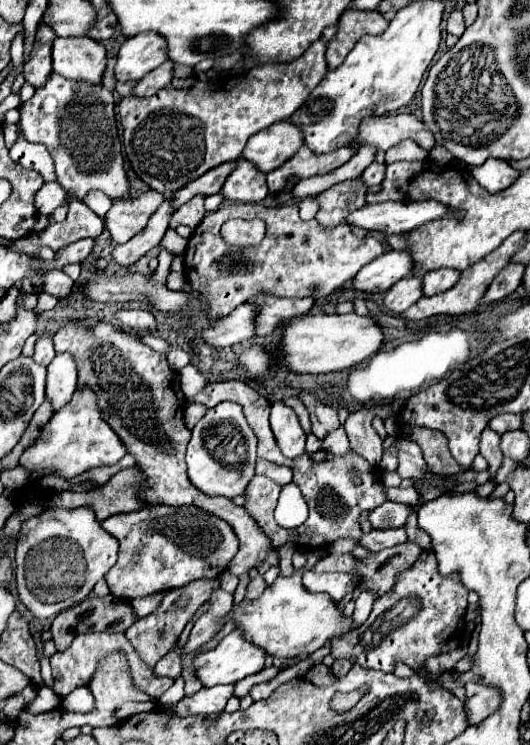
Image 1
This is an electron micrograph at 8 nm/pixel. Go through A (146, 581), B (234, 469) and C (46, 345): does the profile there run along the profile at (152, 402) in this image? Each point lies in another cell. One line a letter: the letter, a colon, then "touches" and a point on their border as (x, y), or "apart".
A: touches (209, 513)
B: touches (191, 481)
C: touches (53, 345)

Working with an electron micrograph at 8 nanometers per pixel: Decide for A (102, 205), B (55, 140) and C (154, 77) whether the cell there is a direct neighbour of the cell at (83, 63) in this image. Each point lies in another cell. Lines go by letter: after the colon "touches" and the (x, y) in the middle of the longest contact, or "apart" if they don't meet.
A: apart
B: touches (75, 79)
C: apart

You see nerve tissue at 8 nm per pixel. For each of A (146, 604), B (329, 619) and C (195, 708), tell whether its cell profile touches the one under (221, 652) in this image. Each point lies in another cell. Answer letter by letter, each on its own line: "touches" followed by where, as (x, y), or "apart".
A: apart
B: touches (250, 641)
C: touches (218, 685)

